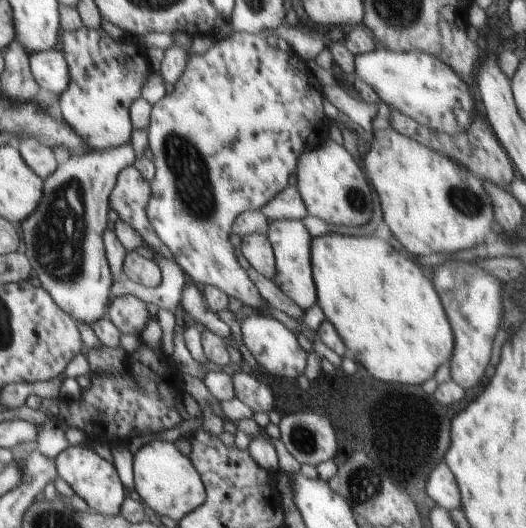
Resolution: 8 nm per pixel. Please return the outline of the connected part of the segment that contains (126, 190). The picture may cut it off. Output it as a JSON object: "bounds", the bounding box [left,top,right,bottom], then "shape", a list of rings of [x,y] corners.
{"bounds":[109,165,174,260],"shape":[[[131,165],[116,178],[116,187],[112,191],[109,205],[116,211],[119,220],[134,228],[154,254],[174,260],[171,250],[161,241],[148,218],[148,203],[151,198],[149,183],[141,177],[140,170]]]}

